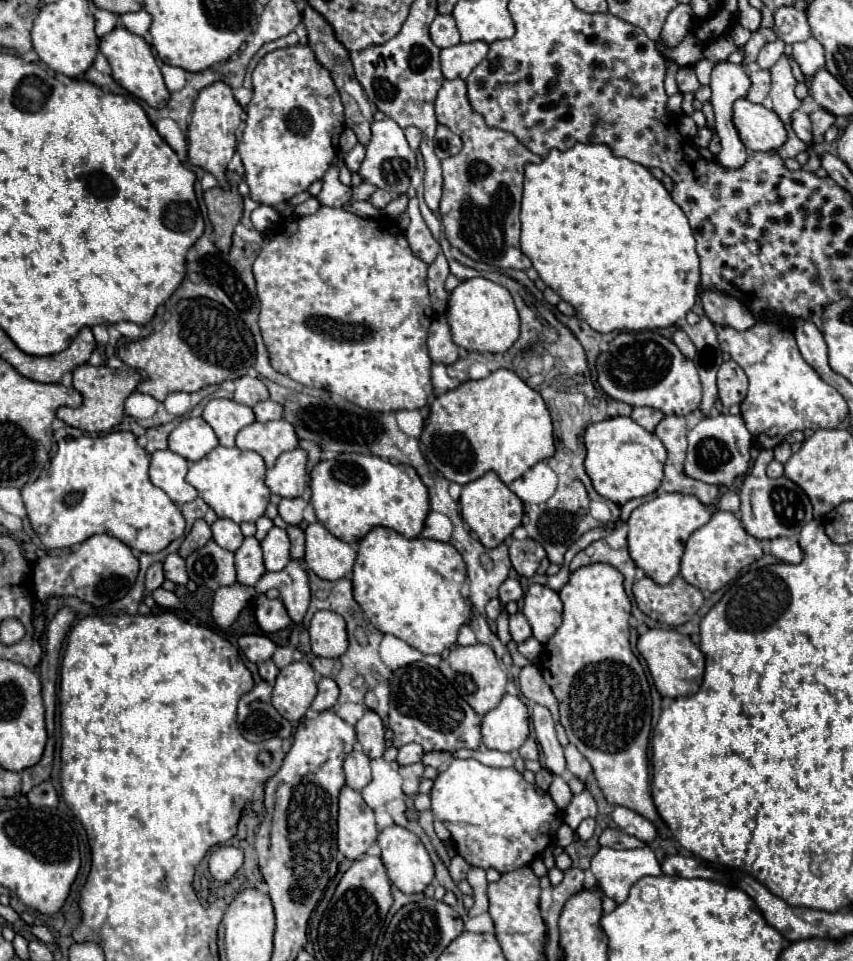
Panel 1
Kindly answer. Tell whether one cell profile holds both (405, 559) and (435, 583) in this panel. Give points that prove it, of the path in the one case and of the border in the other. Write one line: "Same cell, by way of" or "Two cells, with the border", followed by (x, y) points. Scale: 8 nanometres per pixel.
Same cell, by way of (419, 573)

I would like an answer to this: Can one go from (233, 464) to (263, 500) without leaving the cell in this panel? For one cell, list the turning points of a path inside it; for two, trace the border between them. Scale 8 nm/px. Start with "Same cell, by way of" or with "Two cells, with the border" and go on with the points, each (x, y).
Same cell, by way of (246, 497)

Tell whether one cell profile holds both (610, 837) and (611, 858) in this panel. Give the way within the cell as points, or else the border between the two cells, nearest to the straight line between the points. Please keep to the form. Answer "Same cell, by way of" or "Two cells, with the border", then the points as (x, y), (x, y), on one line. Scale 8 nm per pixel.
Two cells, with the border (599, 846), (623, 850), (643, 848), (647, 845)

